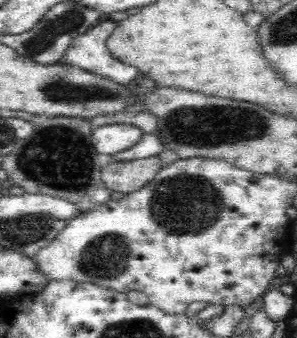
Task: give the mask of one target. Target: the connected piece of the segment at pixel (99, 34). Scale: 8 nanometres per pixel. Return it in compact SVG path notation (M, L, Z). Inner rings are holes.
M110 20L95 24L89 32L72 40L59 63L87 69L101 76L109 76L111 80L117 80L121 84L129 84L137 76L137 68L119 62L107 50L107 40L117 27L118 23Z

